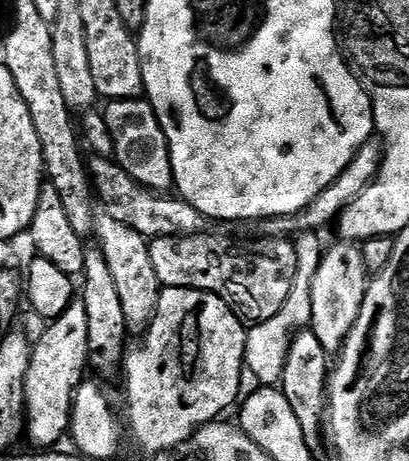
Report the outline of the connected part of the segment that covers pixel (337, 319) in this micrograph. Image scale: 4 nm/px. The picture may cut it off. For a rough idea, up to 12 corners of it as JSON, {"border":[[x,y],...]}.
{"border":[[355,242],[324,251],[313,274],[309,330],[343,347],[369,273]]}

